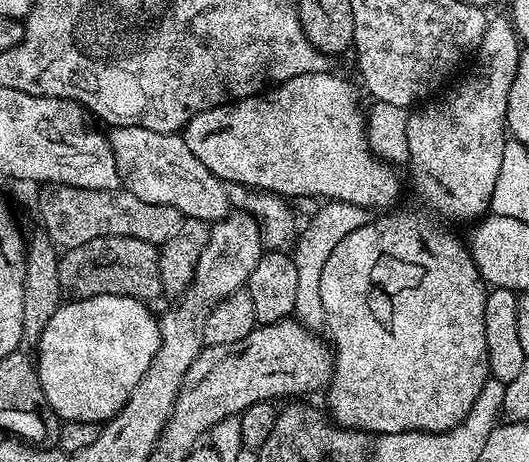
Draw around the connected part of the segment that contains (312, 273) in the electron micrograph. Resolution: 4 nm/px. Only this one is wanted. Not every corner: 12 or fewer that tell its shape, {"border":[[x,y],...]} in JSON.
{"border":[[330,200],[299,229],[295,319],[324,328],[322,266],[334,246],[370,219]]}

